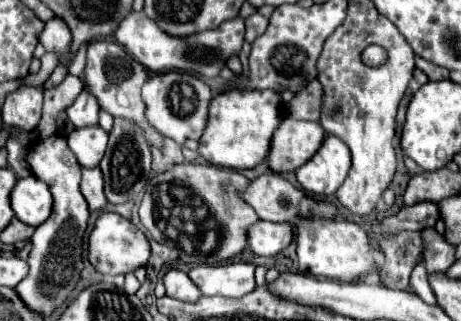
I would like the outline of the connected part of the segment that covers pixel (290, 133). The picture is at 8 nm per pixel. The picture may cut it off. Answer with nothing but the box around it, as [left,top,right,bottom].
[266,120,326,174]

